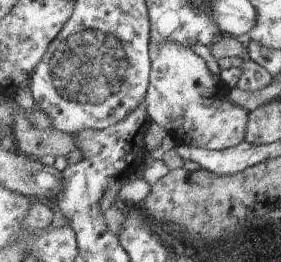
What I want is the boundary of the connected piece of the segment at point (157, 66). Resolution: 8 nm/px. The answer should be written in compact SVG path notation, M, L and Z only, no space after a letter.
M167 42L157 48L152 59L149 91L145 98L150 118L158 125L173 130L181 124L187 146L222 151L246 141L250 112L227 97L229 89L219 76L211 74L207 60L184 44Z

